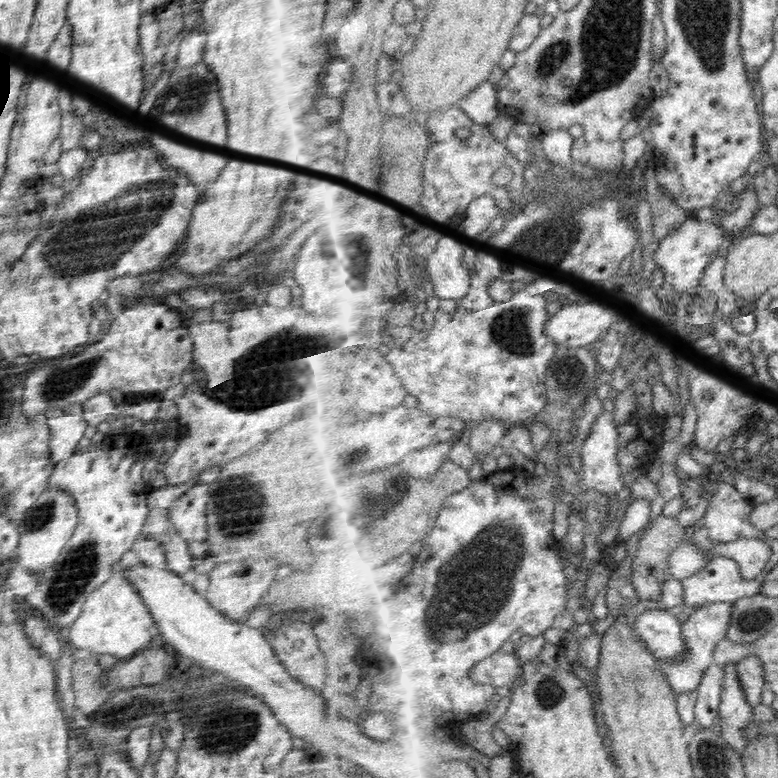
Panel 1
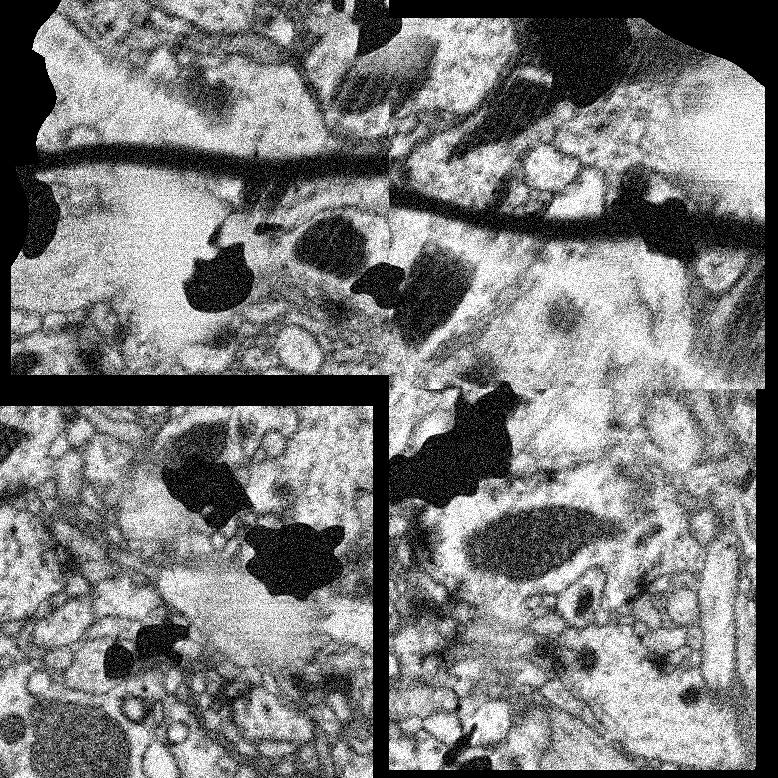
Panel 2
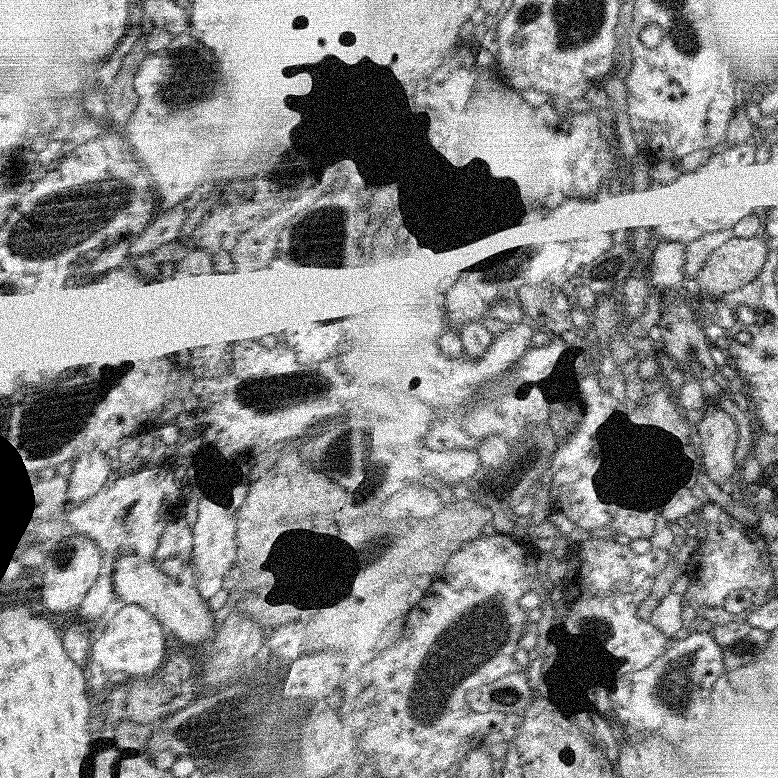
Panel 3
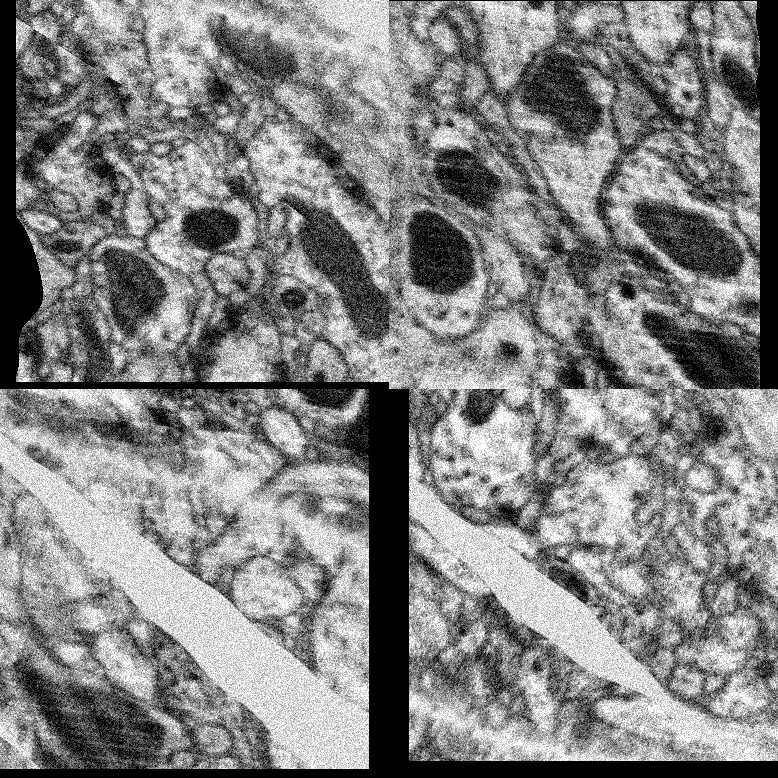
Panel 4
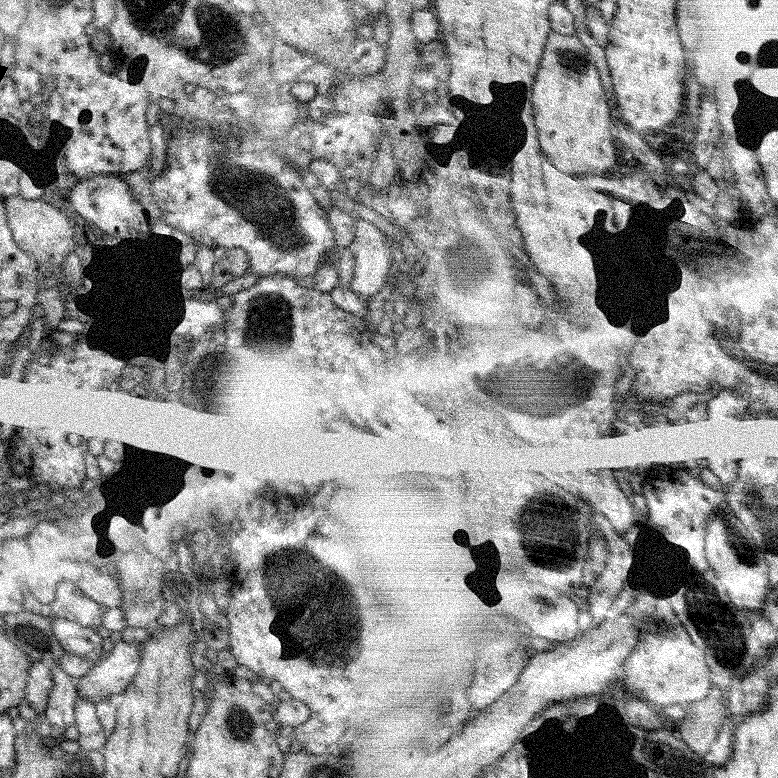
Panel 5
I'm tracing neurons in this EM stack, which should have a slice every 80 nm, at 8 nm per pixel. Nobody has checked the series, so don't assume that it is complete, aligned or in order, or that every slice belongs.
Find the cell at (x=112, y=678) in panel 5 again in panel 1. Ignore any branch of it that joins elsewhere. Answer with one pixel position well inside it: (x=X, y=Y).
(x=660, y=631)

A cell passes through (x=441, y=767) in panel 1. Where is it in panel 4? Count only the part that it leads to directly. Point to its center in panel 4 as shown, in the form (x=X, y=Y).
(x=325, y=370)

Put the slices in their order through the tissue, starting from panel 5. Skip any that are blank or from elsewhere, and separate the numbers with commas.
5, 1, 2, 3, 4

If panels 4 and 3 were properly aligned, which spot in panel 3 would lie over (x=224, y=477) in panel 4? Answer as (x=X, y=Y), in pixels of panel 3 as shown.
(x=142, y=517)

